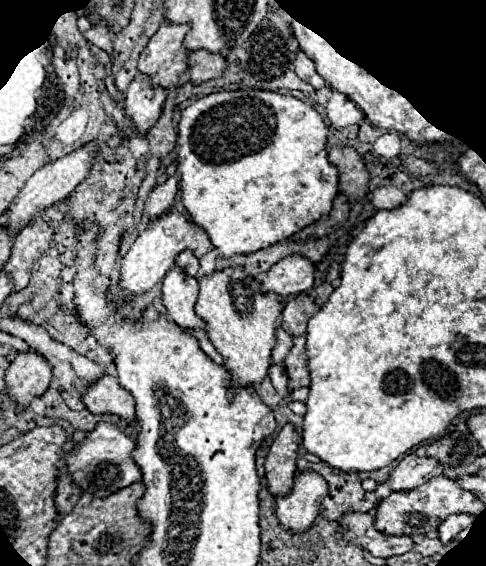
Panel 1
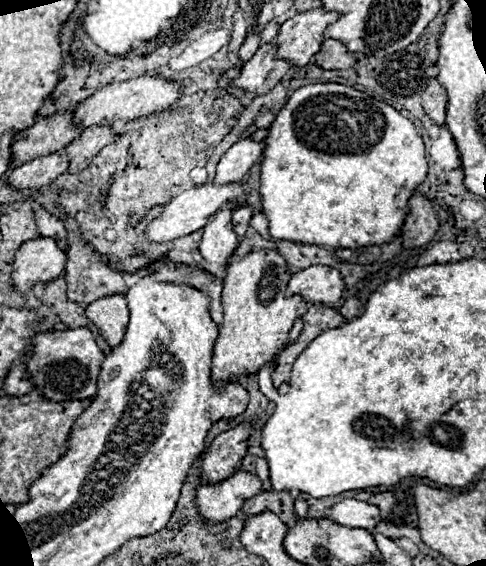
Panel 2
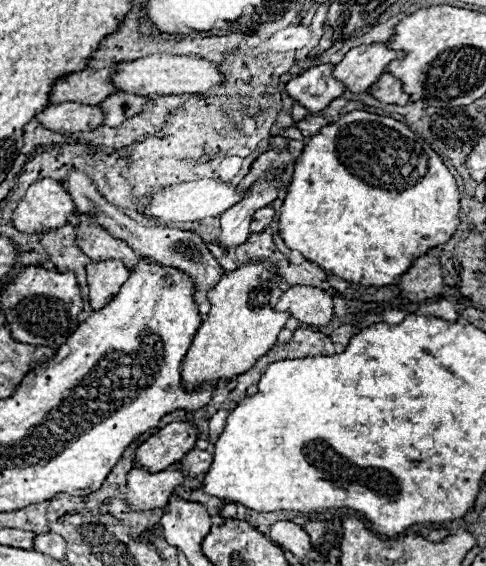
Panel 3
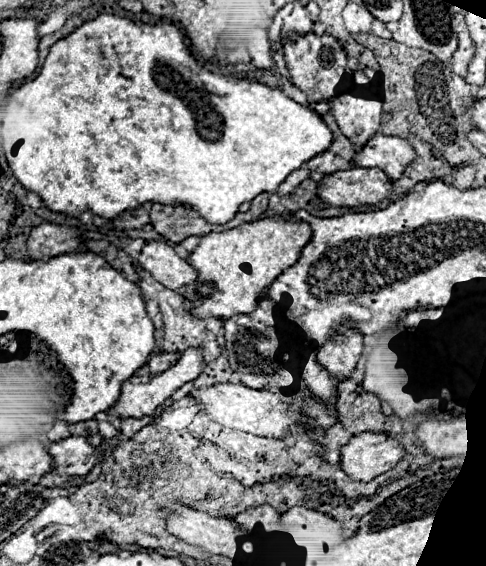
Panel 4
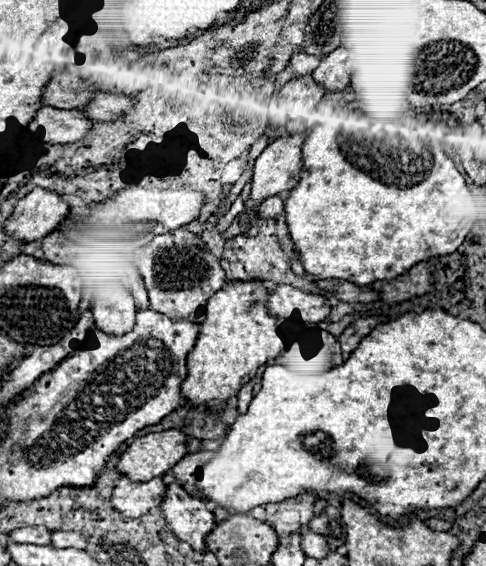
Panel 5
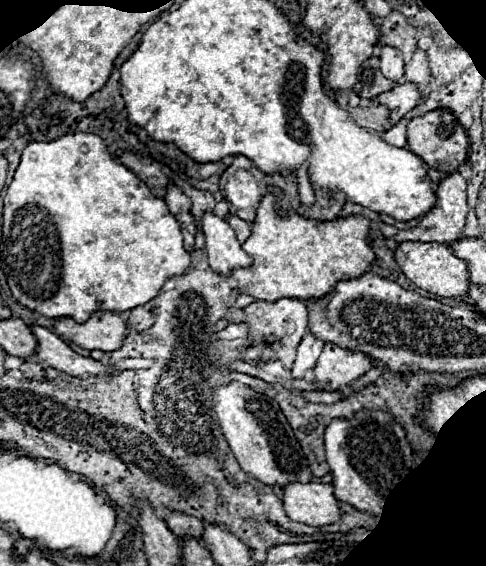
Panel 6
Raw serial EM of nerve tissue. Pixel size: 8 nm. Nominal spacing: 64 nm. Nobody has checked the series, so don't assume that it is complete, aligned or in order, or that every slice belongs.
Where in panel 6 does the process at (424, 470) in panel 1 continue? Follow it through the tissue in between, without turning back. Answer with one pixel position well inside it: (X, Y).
(392, 62)

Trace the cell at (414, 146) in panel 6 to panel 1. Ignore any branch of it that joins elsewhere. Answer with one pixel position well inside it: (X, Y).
(418, 512)

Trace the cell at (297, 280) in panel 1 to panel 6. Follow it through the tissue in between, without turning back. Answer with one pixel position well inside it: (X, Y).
(225, 253)

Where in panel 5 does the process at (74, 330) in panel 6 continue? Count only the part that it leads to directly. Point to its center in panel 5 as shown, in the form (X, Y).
(279, 168)

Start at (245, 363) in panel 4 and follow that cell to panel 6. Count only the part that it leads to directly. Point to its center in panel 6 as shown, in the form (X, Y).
(280, 324)

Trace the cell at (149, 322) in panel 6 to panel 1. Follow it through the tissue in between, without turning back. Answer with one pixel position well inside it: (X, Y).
(187, 262)

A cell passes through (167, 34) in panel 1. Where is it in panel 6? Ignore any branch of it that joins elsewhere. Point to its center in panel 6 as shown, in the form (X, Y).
(12, 333)

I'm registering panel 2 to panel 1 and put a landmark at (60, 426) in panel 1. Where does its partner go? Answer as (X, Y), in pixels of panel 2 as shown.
(53, 313)

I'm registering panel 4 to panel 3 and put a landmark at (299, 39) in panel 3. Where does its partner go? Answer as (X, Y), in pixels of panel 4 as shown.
(61, 508)

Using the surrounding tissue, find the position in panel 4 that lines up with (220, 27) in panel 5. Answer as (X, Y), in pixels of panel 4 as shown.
(124, 547)

